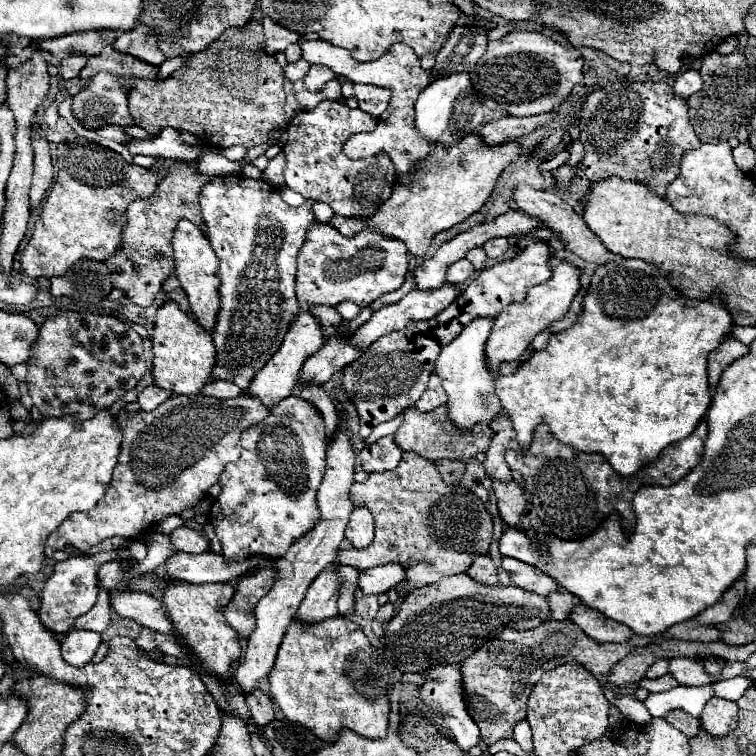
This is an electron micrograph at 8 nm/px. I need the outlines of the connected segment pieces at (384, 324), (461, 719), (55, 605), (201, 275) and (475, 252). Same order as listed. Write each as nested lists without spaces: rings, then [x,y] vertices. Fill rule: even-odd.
[[[446,282],[442,288],[436,288],[436,290],[426,290],[426,292],[424,290],[412,290],[402,300],[398,300],[394,304],[388,304],[388,306],[384,306],[380,310],[376,310],[372,314],[372,318],[362,328],[358,328],[352,334],[352,344],[358,346],[358,348],[362,348],[362,350],[366,350],[380,336],[384,336],[388,332],[394,332],[394,330],[402,330],[408,324],[408,320],[430,320],[430,318],[434,318],[444,308],[448,308],[458,296],[460,296],[460,286],[458,284],[450,284],[450,282]]]
[[[458,664],[428,670],[426,684],[420,686],[420,698],[438,712],[444,712],[444,726],[452,730],[456,744],[464,752],[480,742],[480,732],[464,706]]]
[[[118,548],[118,550],[100,552],[100,554],[92,554],[92,556],[74,556],[64,562],[56,562],[54,574],[52,574],[52,578],[48,578],[48,582],[44,586],[40,610],[38,610],[38,616],[44,622],[44,626],[48,626],[52,632],[60,634],[60,632],[66,632],[78,616],[86,614],[96,604],[96,596],[98,596],[96,574],[98,574],[100,566],[106,562],[118,560],[118,558],[132,560],[130,548]]]
[[[180,220],[172,238],[174,246],[174,260],[176,260],[176,276],[180,280],[182,290],[188,294],[190,300],[190,310],[196,318],[196,322],[206,328],[214,330],[218,310],[220,310],[220,296],[218,296],[218,286],[220,286],[220,276],[218,276],[218,258],[208,242],[208,238],[196,228],[190,220]]]
[[[472,248],[472,250],[466,254],[466,258],[474,264],[474,268],[476,268],[476,270],[482,270],[482,268],[484,268],[486,254],[484,254],[484,250],[482,250],[482,248]]]

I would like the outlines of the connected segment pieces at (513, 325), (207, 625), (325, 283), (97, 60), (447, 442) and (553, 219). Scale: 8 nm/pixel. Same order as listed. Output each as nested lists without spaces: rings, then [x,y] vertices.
[[[560,262],[554,268],[554,274],[548,282],[538,284],[534,288],[528,290],[526,298],[522,302],[514,302],[508,304],[496,318],[494,318],[494,326],[492,332],[488,336],[488,342],[484,346],[484,354],[486,354],[486,366],[488,370],[498,370],[498,366],[502,362],[512,362],[518,360],[522,356],[522,352],[530,346],[532,338],[540,332],[546,330],[554,320],[560,320],[568,308],[570,302],[574,298],[574,294],[580,288],[580,276],[578,276],[578,268],[570,262]]]
[[[184,580],[170,582],[164,590],[164,604],[166,610],[176,626],[178,636],[182,638],[184,648],[198,658],[198,662],[216,674],[220,678],[230,678],[230,662],[240,658],[242,646],[238,632],[226,622],[222,608],[230,598],[234,596],[232,584],[188,584]]]
[[[314,222],[306,234],[306,242],[298,254],[296,298],[300,304],[336,306],[344,300],[356,302],[360,308],[372,304],[386,292],[394,292],[404,284],[408,272],[408,250],[402,242],[384,238],[374,230],[364,230],[354,238],[344,238],[330,224]]]
[[[108,46],[106,50],[102,50],[102,54],[98,56],[90,56],[88,64],[82,68],[80,78],[92,78],[98,72],[110,72],[110,74],[120,74],[120,76],[128,76],[128,78],[146,78],[146,80],[156,80],[158,68],[130,56],[130,54],[122,54],[118,50],[114,50],[112,46]]]
[[[440,406],[432,412],[420,412],[416,408],[408,408],[408,410],[404,410],[404,424],[400,426],[400,430],[396,432],[394,438],[402,446],[402,450],[414,450],[432,462],[442,460],[442,458],[468,460],[468,458],[476,456],[478,452],[486,452],[490,438],[492,438],[492,430],[490,430],[488,422],[478,422],[472,430],[456,428],[452,424],[452,420],[448,418],[446,406]]]
[[[518,182],[518,184],[514,186],[512,198],[514,198],[516,206],[518,206],[522,212],[542,218],[544,224],[546,224],[550,230],[558,232],[558,234],[562,236],[564,244],[566,244],[566,250],[578,254],[580,258],[584,258],[584,260],[588,260],[588,262],[596,262],[596,264],[604,264],[604,262],[616,258],[612,252],[606,250],[606,246],[600,242],[600,238],[598,238],[592,230],[588,230],[586,222],[584,222],[584,220],[582,220],[582,218],[580,218],[580,216],[560,198],[560,196],[556,196],[554,192],[534,190],[532,186],[528,186],[528,184],[524,184],[524,182]]]

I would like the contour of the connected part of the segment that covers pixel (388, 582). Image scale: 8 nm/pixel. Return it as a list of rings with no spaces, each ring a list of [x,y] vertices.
[[[384,564],[376,568],[362,570],[358,586],[366,594],[384,594],[406,580],[406,570],[400,564]]]

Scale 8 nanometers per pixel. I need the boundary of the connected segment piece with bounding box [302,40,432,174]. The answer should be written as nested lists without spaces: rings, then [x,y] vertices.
[[[304,40],[302,42],[302,58],[308,60],[310,64],[322,64],[328,66],[330,70],[334,70],[338,76],[346,76],[352,82],[360,82],[360,84],[376,84],[376,86],[384,86],[392,90],[392,98],[390,104],[386,108],[386,112],[378,118],[378,126],[374,132],[368,134],[356,134],[348,140],[348,146],[344,146],[344,152],[350,154],[350,158],[368,158],[374,156],[378,152],[386,152],[398,174],[410,172],[412,166],[426,158],[428,152],[432,150],[432,144],[428,138],[422,138],[416,132],[414,126],[414,102],[418,98],[418,94],[424,90],[424,86],[428,86],[432,82],[432,76],[428,70],[424,70],[416,58],[416,54],[404,46],[404,44],[394,44],[382,58],[372,60],[372,62],[356,62],[348,50],[342,50],[330,42],[324,40]]]

